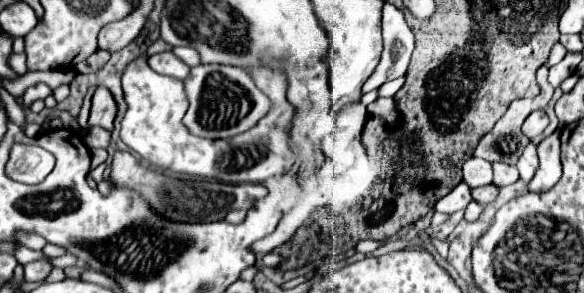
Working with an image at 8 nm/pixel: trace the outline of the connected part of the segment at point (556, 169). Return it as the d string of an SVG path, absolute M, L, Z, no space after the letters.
M557 129L555 134L545 138L537 146L537 152L539 152L539 170L537 170L535 178L527 186L531 192L551 190L559 182L559 178L562 176L560 134L561 131Z

